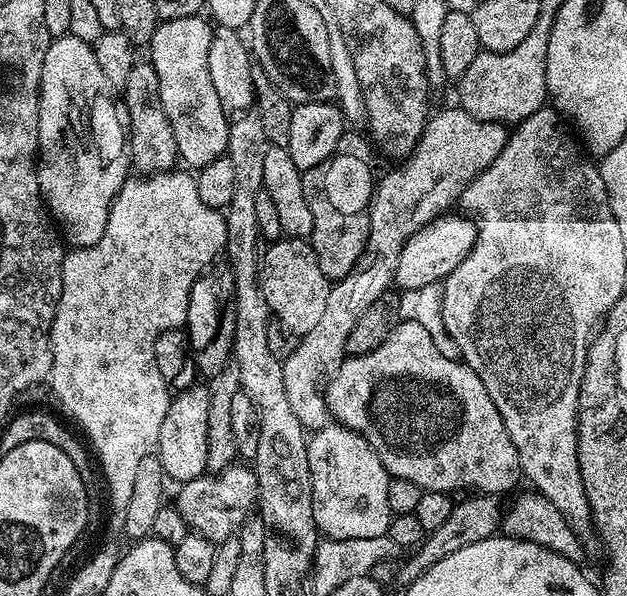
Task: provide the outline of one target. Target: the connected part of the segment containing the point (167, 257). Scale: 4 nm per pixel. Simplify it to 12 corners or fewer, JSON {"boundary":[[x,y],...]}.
{"boundary":[[180,168],[130,176],[72,248],[52,390],[124,511],[170,401],[224,214]]}

